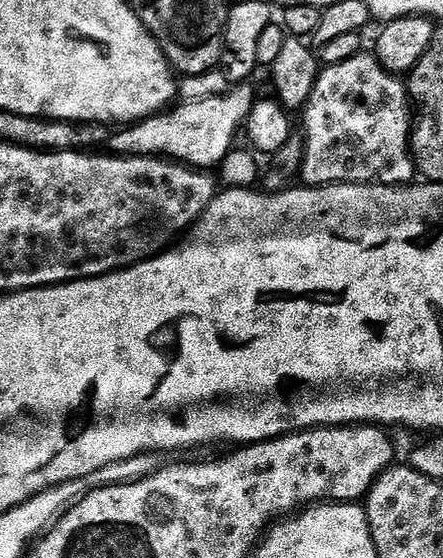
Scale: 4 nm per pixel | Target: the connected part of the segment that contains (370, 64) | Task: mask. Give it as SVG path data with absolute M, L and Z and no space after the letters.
M358 54L347 58L347 62L339 62L322 67L317 75L315 90L311 90L311 98L305 103L303 117L305 116L305 132L303 139L305 149L303 150L303 162L301 163L301 175L299 177L302 185L310 188L322 188L328 184L395 184L398 186L408 186L414 183L415 169L413 167L413 158L409 151L407 137L411 131L411 101L407 95L407 84L400 75L387 71L376 55Z

